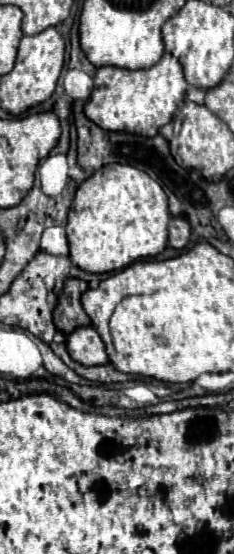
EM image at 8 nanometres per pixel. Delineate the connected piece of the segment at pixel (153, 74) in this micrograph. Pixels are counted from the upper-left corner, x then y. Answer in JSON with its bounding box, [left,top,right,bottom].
[84,52,186,138]

